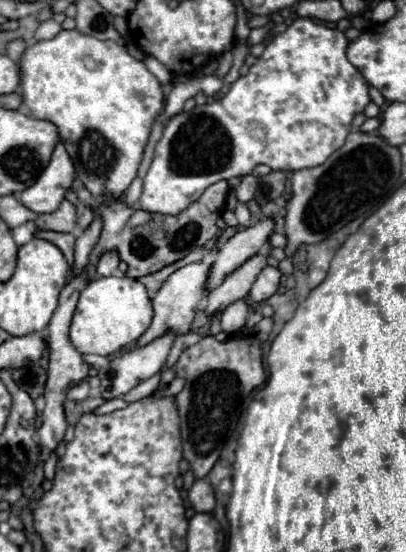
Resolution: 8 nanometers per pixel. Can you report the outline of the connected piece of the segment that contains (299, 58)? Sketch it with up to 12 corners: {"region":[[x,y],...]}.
{"region":[[296,18],[222,100],[170,118],[140,208],[324,164],[370,102]]}

